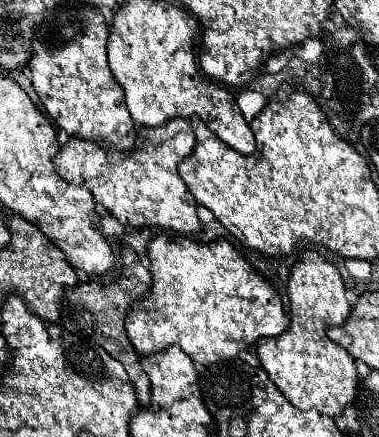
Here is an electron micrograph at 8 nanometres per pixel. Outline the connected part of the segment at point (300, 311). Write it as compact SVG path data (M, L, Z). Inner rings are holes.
M303 251L289 275L289 301L291 301L291 313L289 313L291 329L279 337L263 337L261 341L257 341L259 361L267 371L269 379L277 385L277 389L285 395L285 399L291 401L297 409L309 411L311 407L315 407L319 413L337 419L343 415L347 407L353 405L359 389L359 371L355 359L343 347L331 343L331 339L325 333L327 327L345 325L351 315L351 305L345 299L343 279L339 271L331 263L327 263L317 251Z

